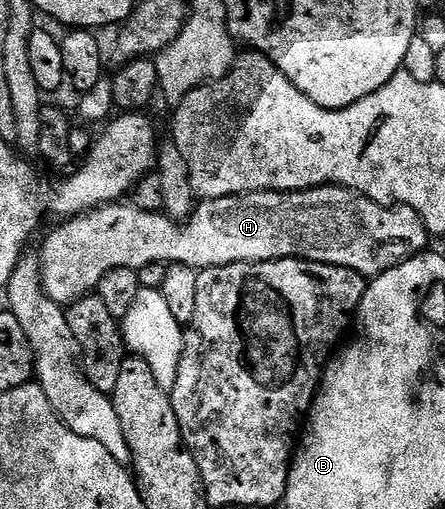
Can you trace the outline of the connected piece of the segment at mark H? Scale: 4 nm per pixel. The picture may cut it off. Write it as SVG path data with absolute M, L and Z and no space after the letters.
M325 184L321 188L306 188L303 192L246 192L243 196L226 196L216 200L204 200L182 223L172 220L170 216L163 212L142 212L140 208L134 207L127 202L105 204L102 208L94 208L91 212L83 212L80 216L70 217L66 222L59 222L59 225L44 238L43 249L38 249L37 255L41 266L41 278L45 286L45 294L49 298L53 298L53 302L66 306L83 296L92 295L98 289L101 278L105 278L105 274L109 270L117 270L118 268L134 268L138 270L149 266L149 262L161 262L165 265L184 264L190 268L202 270L216 268L217 266L229 266L230 264L265 262L266 260L312 260L322 264L336 264L342 268L353 270L365 278L374 278L381 275L382 272L393 270L399 264L413 259L414 256L426 253L429 248L427 240L429 241L427 227L421 222L419 215L411 208L402 206L394 208L386 204L378 204L368 196L362 196L354 188L340 188L338 184Z

